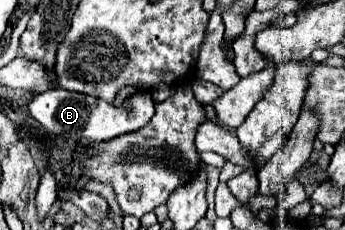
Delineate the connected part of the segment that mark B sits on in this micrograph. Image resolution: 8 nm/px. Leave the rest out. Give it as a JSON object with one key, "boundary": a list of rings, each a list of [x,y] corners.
{"boundary":[[[53,88],[43,94],[37,94],[29,104],[29,112],[45,130],[49,130],[57,136],[65,136],[67,140],[105,142],[115,136],[121,136],[121,134],[127,134],[127,132],[147,126],[155,108],[153,108],[153,98],[149,92],[131,94],[129,98],[125,98],[125,108],[123,108],[123,106],[107,104],[107,102],[87,96],[87,94],[69,92],[63,88]]]}

